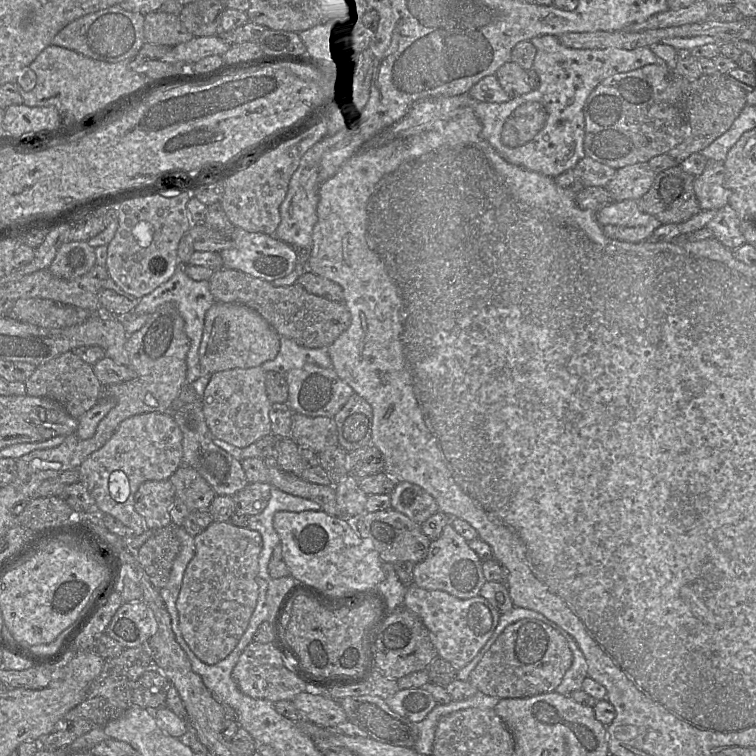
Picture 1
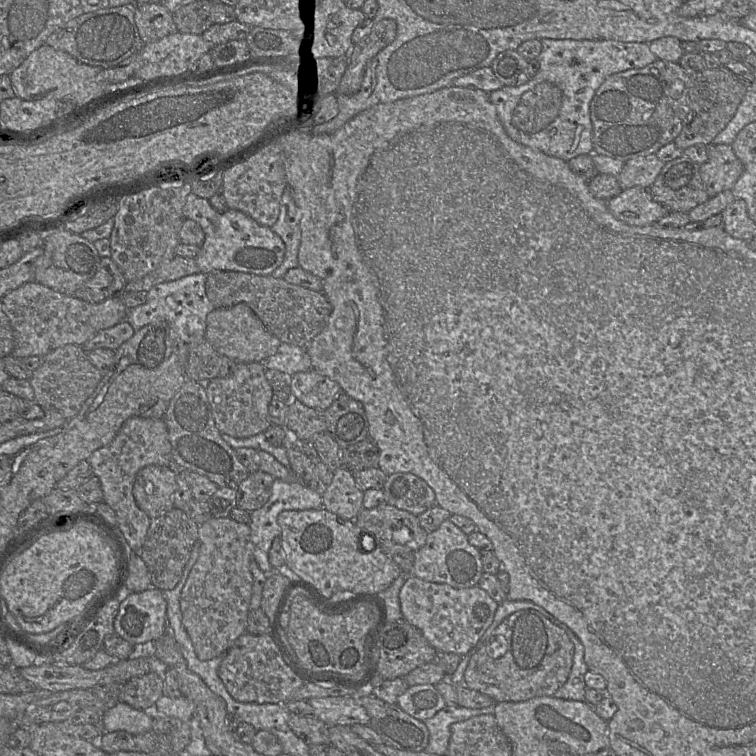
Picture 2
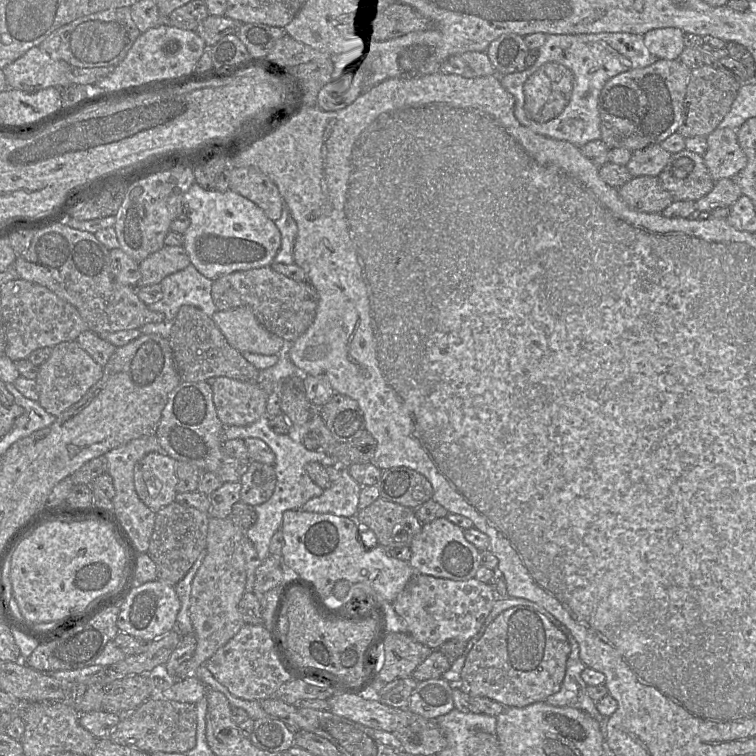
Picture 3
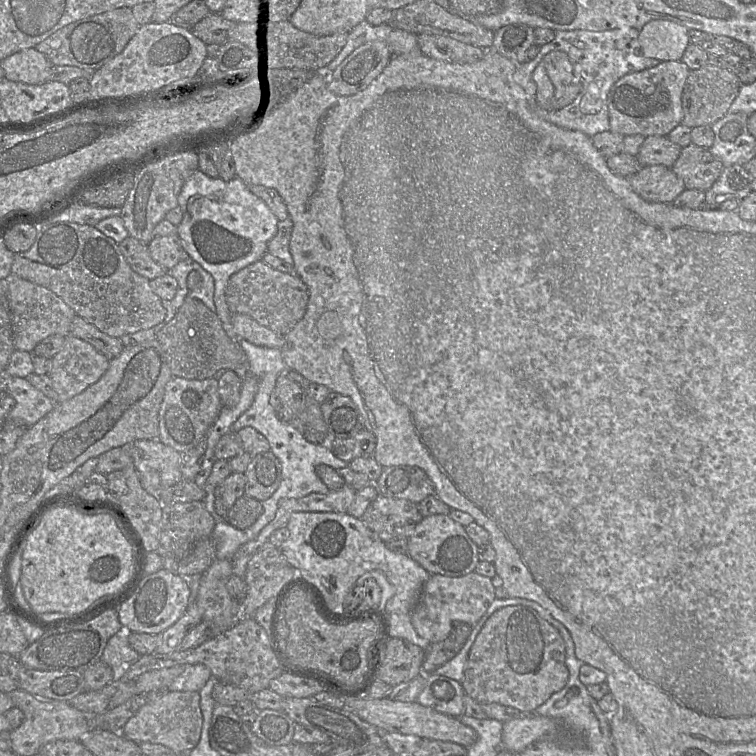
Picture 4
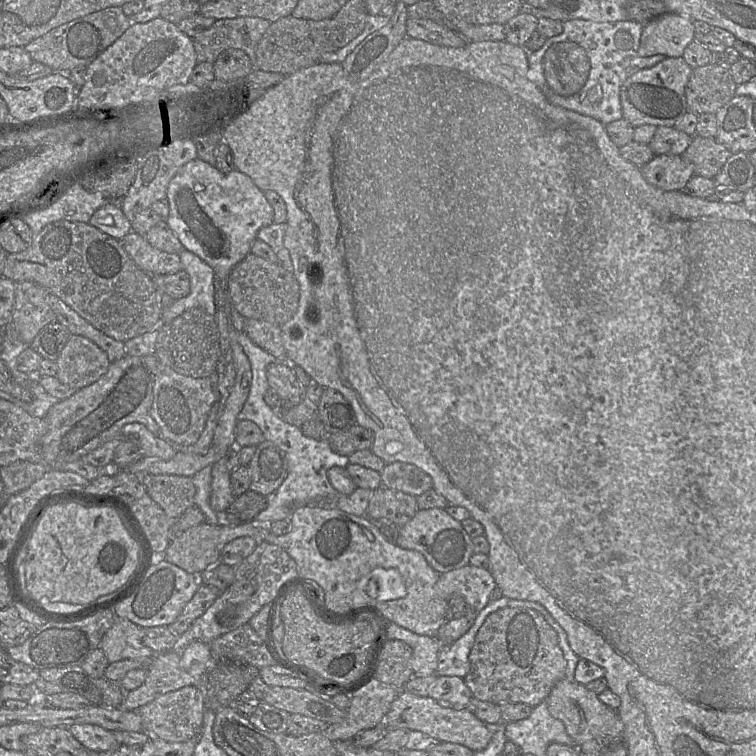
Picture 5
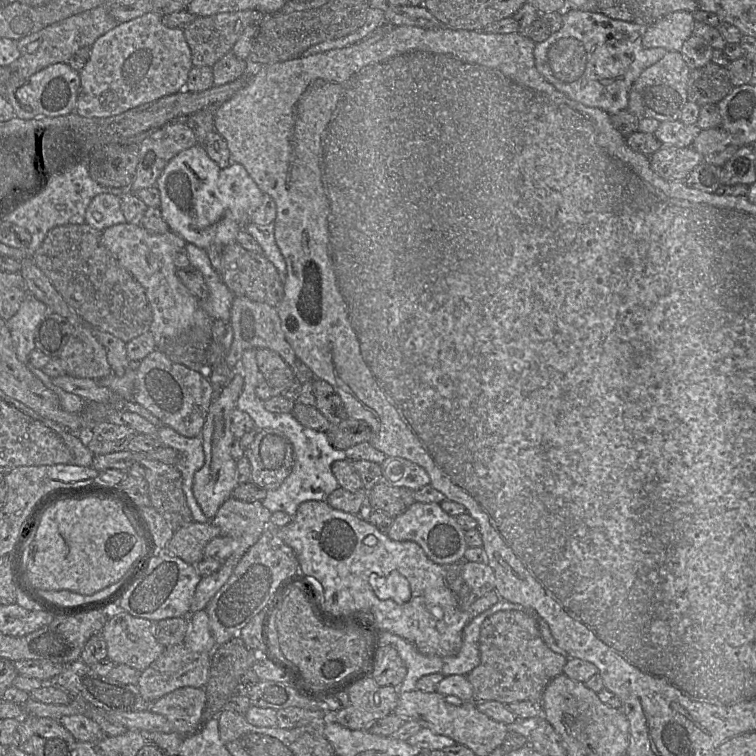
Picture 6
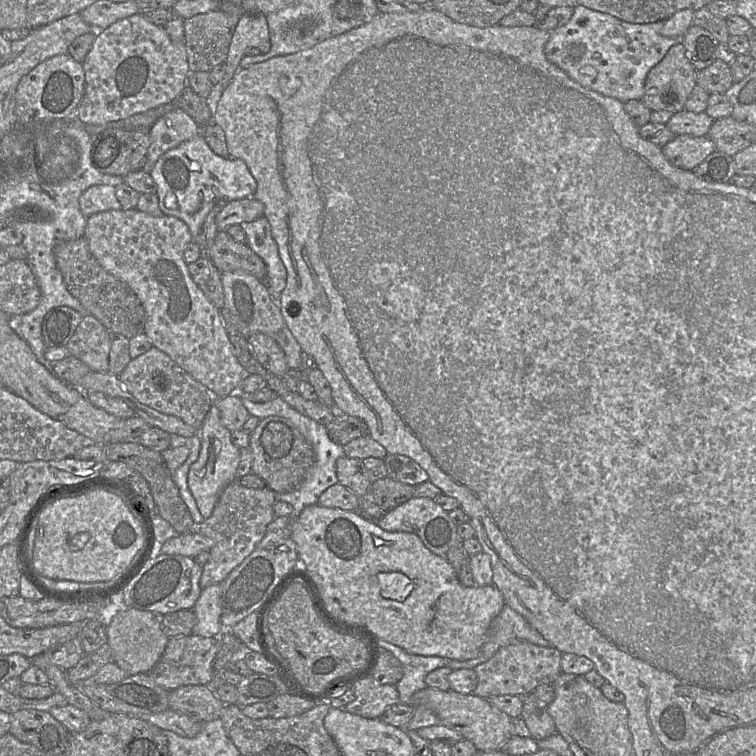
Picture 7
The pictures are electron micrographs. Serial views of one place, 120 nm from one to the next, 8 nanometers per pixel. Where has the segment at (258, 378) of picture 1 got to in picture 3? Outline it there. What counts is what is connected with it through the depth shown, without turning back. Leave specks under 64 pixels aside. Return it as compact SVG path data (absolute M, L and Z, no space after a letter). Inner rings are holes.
M221 376L207 380L212 386L213 402L224 429L248 426L267 415L269 392L257 383Z

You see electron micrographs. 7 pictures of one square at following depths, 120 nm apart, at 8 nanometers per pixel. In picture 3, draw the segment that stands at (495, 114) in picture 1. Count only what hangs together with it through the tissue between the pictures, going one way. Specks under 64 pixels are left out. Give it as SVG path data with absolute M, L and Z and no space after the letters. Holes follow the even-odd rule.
M547 34L544 44L538 49L538 58L531 67L521 72L499 75L499 78L502 86L514 97L515 116L523 126L581 148L601 138L599 97L606 82L622 72L652 65L657 60L645 46L644 37L640 34Z

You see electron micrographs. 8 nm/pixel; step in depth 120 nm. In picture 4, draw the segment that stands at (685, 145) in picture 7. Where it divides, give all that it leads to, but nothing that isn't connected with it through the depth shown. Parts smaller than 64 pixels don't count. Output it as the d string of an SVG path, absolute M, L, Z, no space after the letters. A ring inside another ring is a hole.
M663 165L641 167L629 180L634 192L649 202L672 203L685 190L682 179Z

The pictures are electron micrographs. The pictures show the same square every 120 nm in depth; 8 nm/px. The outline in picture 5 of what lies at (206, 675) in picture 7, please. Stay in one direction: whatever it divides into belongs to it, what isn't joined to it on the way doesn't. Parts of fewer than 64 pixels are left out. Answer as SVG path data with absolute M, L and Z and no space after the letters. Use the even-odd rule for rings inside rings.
M171 650L155 654L147 668L144 683L126 692L125 699L117 709L137 711L159 696L185 686L201 685L204 678L194 678L180 665L180 651Z

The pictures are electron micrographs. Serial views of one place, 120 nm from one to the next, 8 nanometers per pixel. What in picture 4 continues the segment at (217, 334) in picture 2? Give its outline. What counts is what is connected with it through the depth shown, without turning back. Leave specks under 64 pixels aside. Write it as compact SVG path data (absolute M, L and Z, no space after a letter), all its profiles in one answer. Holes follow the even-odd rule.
M234 313L232 325L238 340L245 339L257 346L277 349L282 349L285 344L285 336L259 324L246 314Z

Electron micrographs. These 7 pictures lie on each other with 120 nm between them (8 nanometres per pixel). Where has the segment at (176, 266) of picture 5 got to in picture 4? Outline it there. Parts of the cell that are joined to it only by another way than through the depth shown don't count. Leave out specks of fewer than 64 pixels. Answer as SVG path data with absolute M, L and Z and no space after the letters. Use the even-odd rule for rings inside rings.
M127 237L119 247L130 267L141 276L153 280L168 273L167 269L152 259L148 245L141 241Z

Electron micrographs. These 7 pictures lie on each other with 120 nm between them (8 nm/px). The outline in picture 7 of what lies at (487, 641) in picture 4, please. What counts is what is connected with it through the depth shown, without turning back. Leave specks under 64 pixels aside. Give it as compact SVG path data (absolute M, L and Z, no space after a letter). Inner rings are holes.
M515 642L500 648L488 661L474 670L477 686L473 694L489 699L500 695L526 696L541 684L552 684L562 673L562 653L554 647L542 647L529 642Z

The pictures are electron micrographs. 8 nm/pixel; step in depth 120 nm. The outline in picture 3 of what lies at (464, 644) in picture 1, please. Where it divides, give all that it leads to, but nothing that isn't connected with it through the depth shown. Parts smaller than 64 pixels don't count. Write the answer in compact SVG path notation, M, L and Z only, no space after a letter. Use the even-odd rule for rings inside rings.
M415 573L392 604L396 613L406 622L408 633L416 641L428 646L432 650L436 650L443 643L451 639L469 641L481 629L493 608L495 600L495 589L491 585L483 583L476 578L455 581Z

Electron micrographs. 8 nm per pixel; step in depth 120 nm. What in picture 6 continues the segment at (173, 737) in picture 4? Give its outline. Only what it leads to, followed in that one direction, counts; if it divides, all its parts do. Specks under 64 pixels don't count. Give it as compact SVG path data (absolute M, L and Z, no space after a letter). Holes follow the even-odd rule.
M182 687L152 702L148 710L163 715L172 725L172 732L189 735L202 725L202 713L206 704L204 688Z

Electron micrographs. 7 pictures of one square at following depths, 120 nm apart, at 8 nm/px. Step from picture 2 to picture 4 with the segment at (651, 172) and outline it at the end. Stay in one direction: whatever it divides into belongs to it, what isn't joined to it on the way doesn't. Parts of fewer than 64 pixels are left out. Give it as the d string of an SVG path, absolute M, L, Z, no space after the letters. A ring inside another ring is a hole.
M648 136L636 155L642 167L663 165L671 168L678 159L682 147L667 136Z

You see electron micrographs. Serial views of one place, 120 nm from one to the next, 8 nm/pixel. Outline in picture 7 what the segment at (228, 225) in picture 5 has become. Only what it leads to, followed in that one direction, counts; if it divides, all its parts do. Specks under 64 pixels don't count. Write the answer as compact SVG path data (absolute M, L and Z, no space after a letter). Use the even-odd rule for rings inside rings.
M202 129L200 134L162 155L150 172L150 176L157 187L156 194L162 213L185 222L193 238L200 234L208 214L219 201L224 201L226 205L230 201L253 197L257 189L256 180L245 162L237 158L223 158L216 155L205 141Z

